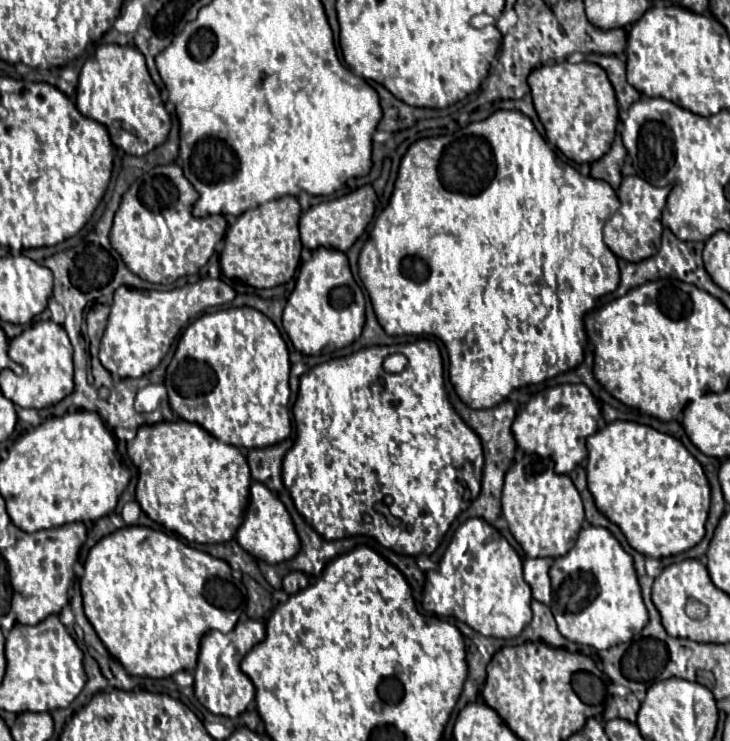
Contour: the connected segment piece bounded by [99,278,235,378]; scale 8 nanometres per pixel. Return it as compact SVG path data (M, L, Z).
M203 278L195 284L185 284L183 288L175 290L117 288L109 322L101 338L99 360L111 374L117 374L121 378L141 378L157 368L175 336L191 318L207 308L227 304L233 298L235 290L223 280L213 278Z

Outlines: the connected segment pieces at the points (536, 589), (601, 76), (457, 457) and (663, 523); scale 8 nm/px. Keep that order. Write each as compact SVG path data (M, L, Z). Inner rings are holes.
M525 558L523 572L525 582L533 590L533 598L549 604L551 602L551 580L549 580L549 568L553 564L553 558Z
M557 62L553 66L537 66L529 74L529 86L539 120L551 146L559 148L569 160L595 162L611 146L617 130L617 98L605 70L591 62Z
M423 338L403 346L369 346L351 356L317 364L301 376L293 416L297 440L285 454L283 482L297 512L325 540L363 534L397 554L431 554L461 512L463 494L467 490L471 490L471 498L479 494L483 470L481 440L447 400L441 352L433 340ZM393 352L401 352L409 360L399 374L383 370L383 360ZM387 496L393 498L389 508L393 518L399 520L397 526L391 526L375 510L375 504Z
M615 420L587 438L587 450L587 483L595 504L623 530L627 542L637 552L643 556L663 558L681 554L701 542L705 536L711 490L701 464L689 454L681 440L645 424Z

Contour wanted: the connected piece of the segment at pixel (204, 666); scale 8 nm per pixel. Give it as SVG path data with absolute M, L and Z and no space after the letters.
M241 618L237 626L227 634L213 630L203 636L199 664L195 668L195 696L209 712L237 718L255 700L255 686L251 678L241 670L241 660L261 640L265 640L265 626L253 618Z

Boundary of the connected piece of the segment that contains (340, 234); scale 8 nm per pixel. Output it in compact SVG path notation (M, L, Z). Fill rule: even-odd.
M365 184L353 190L351 194L345 194L329 202L321 202L317 206L311 206L307 212L303 212L299 220L301 242L309 250L317 246L325 246L325 248L347 252L355 244L355 240L365 232L367 224L373 220L373 214L375 214L375 192L369 184Z

